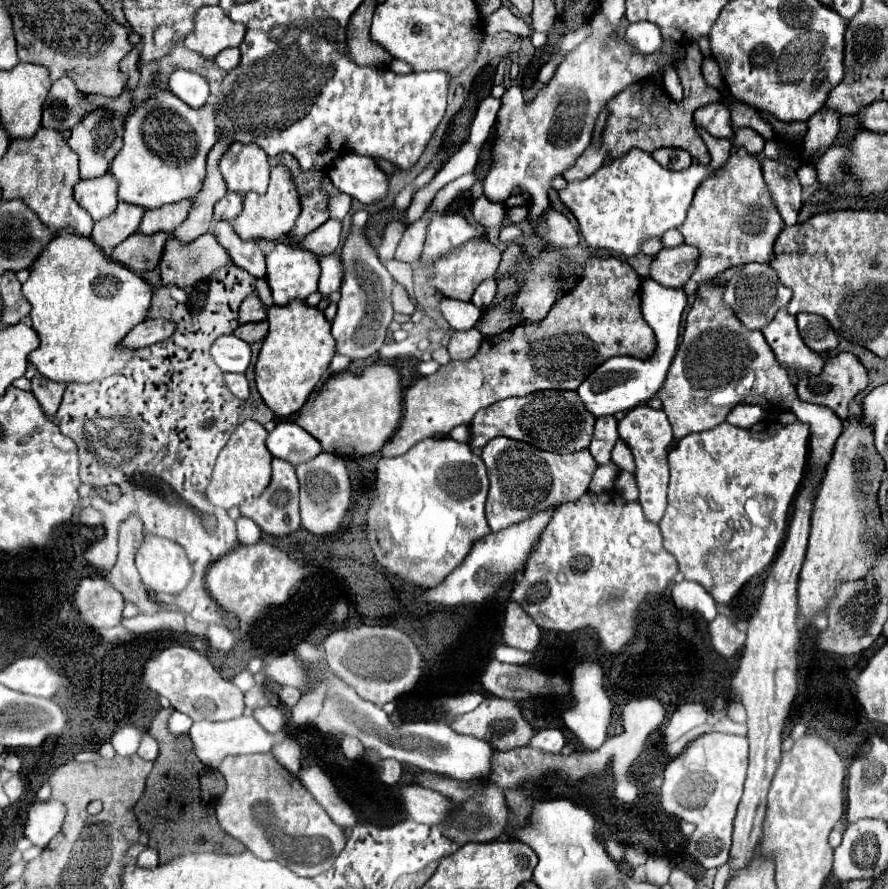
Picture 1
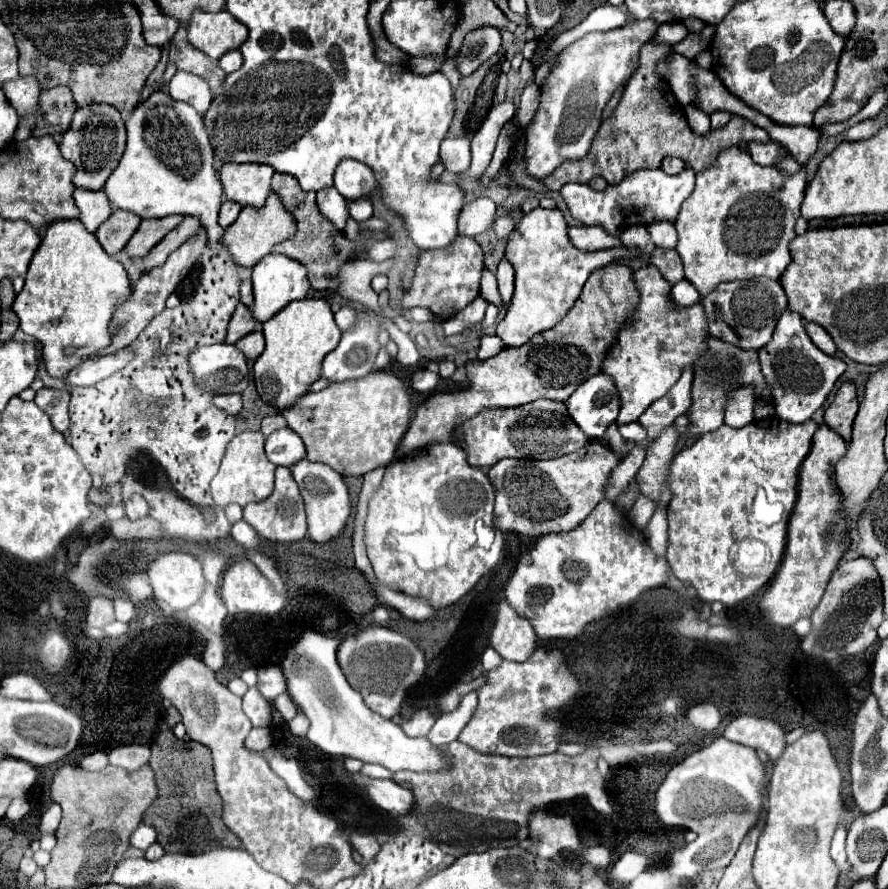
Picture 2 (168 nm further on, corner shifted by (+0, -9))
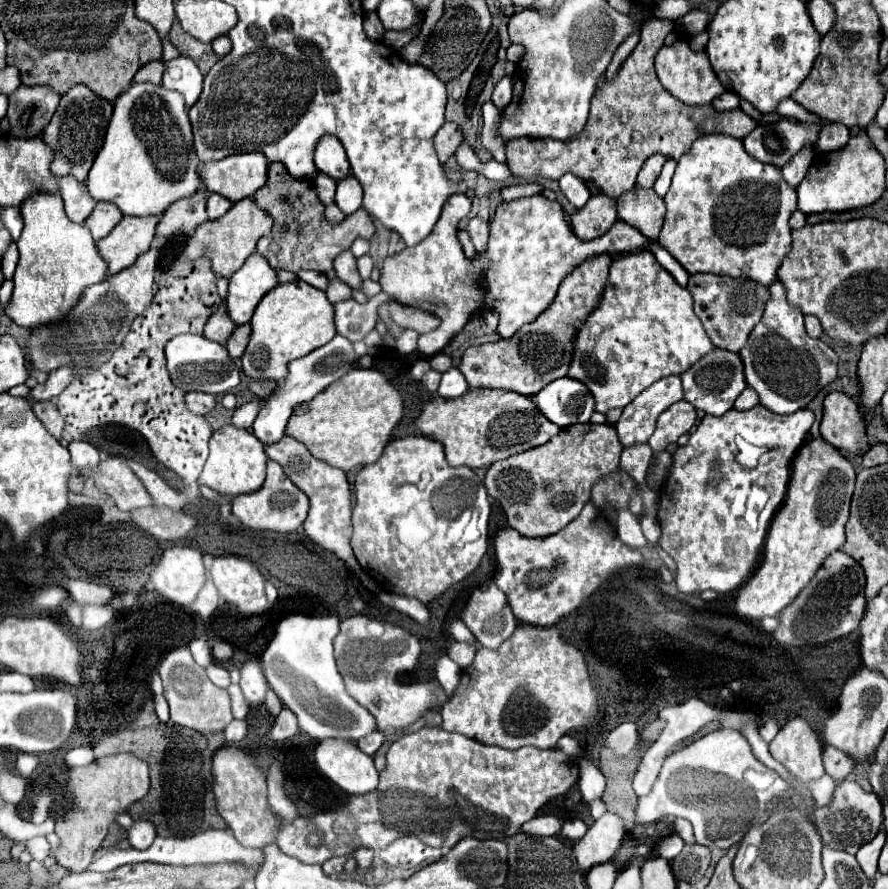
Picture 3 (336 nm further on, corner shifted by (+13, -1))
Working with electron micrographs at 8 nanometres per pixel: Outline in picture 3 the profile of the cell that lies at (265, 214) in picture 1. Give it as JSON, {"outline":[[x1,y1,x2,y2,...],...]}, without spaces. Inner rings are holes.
{"outline":[[251,197,241,199,229,209,229,213,225,213,225,217,219,217,217,221,205,221,203,225,199,225,195,235,187,241,183,255,187,259,207,257,211,259,211,267,219,277,231,277,245,263,245,259,255,251,257,241,263,235,271,233,271,227,273,227,273,219,269,217,269,213,259,209]]}

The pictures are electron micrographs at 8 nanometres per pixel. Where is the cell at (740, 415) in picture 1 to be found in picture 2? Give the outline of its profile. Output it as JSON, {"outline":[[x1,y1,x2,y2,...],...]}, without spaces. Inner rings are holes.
{"outline":[[738,387,728,393,728,401,724,407,724,423,730,427,742,427,754,421,754,387]]}

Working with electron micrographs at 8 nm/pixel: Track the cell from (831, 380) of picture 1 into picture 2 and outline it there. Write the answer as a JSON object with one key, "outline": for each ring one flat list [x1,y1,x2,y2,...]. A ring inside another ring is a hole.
{"outline":[[848,381,844,383,836,397,834,403,826,409,824,413,824,421,830,429,834,429,844,441,850,443,850,435,852,435,852,423,854,417,858,413,858,399,856,399,856,389,854,385]]}

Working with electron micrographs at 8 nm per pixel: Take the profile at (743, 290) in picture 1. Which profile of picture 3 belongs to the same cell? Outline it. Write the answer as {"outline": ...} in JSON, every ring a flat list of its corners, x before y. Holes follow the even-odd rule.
{"outline":[[711,273,691,275,687,289,695,301,695,315,701,319,705,333,709,335,713,345,721,349,729,349,733,353,739,353,743,349,749,333,759,323,761,313,765,311,765,305,771,297,769,289,753,279,747,277,735,279,735,277,711,275]]}

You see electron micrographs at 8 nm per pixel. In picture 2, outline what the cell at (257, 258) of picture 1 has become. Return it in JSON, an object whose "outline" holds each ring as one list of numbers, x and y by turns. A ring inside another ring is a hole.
{"outline":[[154,91,126,119,126,151,104,185,112,209,132,211,142,219,168,215,196,215,206,229,212,249,224,249,224,229,218,225,222,185,214,169,214,151,202,115,190,105]]}

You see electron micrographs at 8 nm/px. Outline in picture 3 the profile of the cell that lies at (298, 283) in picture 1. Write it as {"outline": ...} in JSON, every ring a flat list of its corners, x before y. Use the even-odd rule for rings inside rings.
{"outline":[[253,253,245,261,245,265,229,279,229,295,225,299,225,305,235,325,249,323,257,303,275,285,279,285,277,271,269,265,265,257]]}

